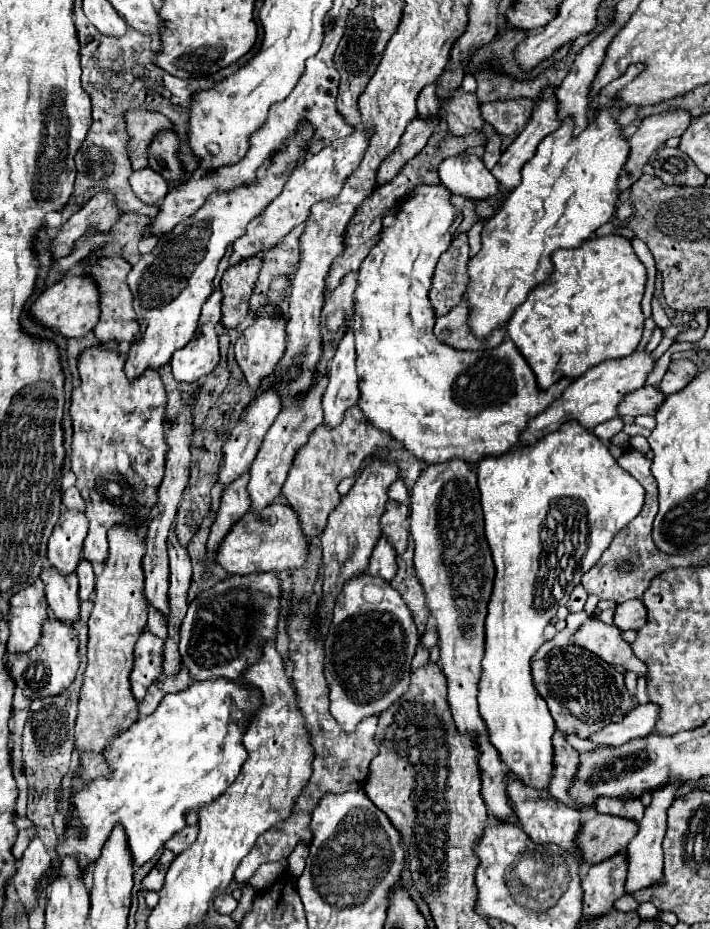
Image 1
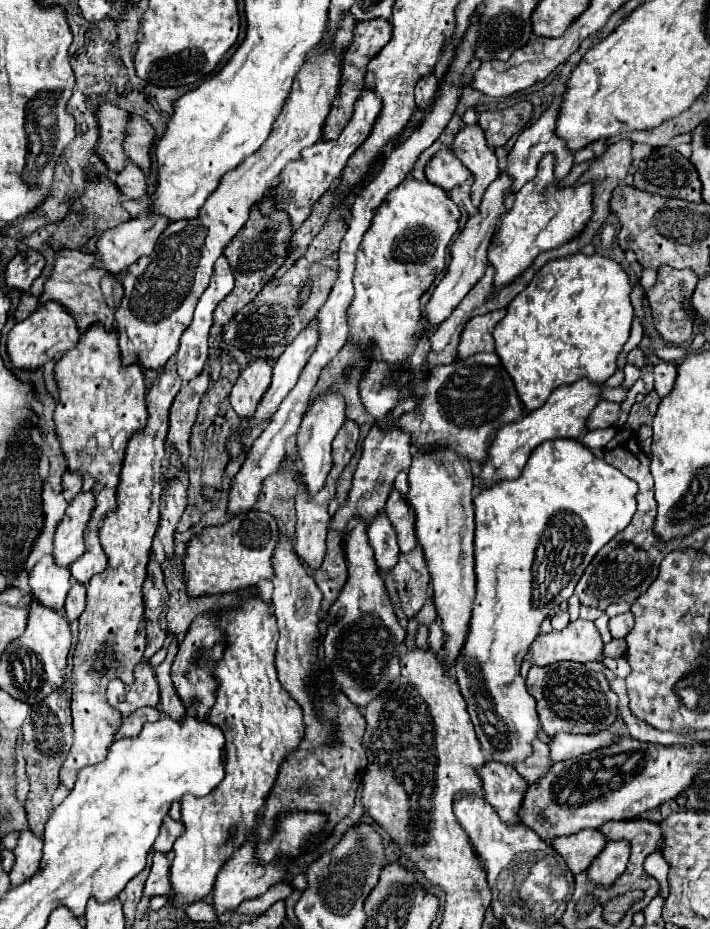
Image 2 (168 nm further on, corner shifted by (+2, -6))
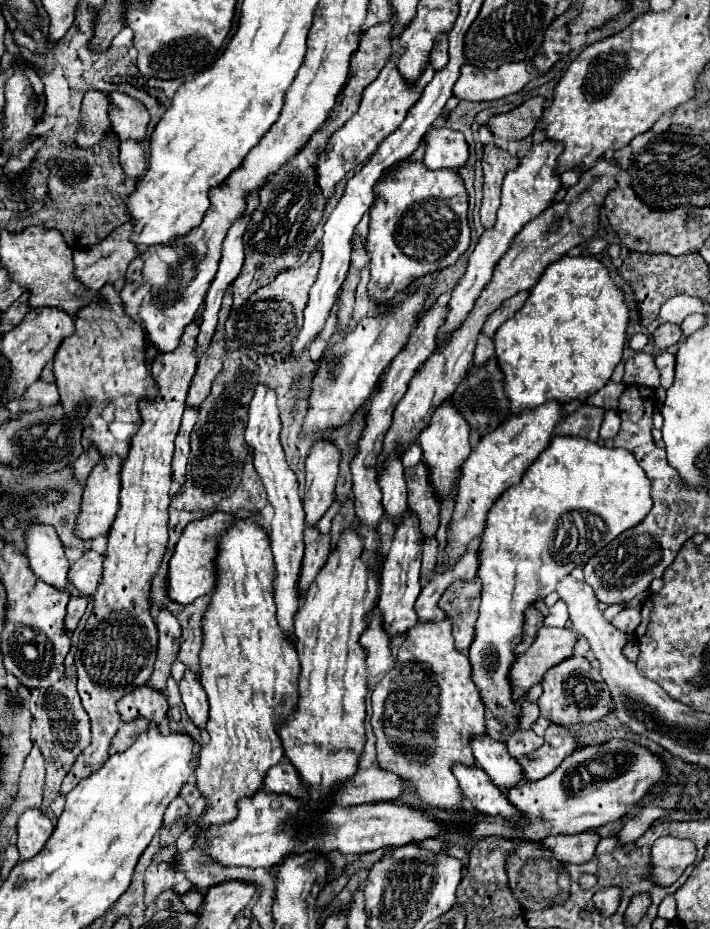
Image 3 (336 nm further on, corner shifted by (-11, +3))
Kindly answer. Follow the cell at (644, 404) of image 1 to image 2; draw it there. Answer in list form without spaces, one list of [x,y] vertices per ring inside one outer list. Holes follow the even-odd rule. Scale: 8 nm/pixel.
[[[602,401],[602,403],[596,405],[596,409],[592,409],[592,413],[588,415],[586,431],[610,427],[610,425],[616,423],[618,415],[620,415],[620,403],[606,403],[606,401]]]

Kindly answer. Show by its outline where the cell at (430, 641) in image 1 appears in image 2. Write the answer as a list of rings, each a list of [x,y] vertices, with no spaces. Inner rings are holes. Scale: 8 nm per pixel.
[[[436,617],[436,621],[430,625],[430,637],[428,637],[428,643],[430,643],[430,647],[432,647],[434,651],[440,651],[442,645],[444,645],[444,631],[442,631],[442,627],[440,627],[438,617]]]

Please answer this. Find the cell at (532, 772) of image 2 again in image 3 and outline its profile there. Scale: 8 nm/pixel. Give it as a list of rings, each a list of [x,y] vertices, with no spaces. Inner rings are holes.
[[[517,730],[507,738],[507,748],[513,758],[523,758],[543,746],[543,738],[533,730]]]

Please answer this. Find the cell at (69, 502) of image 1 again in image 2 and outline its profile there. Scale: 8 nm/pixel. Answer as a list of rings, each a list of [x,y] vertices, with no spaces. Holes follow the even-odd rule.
[[[64,473],[62,477],[62,495],[66,501],[72,501],[82,491],[80,473]]]

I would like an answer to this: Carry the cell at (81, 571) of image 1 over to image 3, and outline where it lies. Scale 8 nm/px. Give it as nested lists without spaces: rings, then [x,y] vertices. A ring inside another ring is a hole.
[[[71,596],[69,604],[67,604],[67,616],[65,616],[65,626],[69,626],[71,632],[77,628],[79,620],[81,620],[85,608],[87,608],[87,604],[89,604],[89,598],[85,598],[85,596]]]

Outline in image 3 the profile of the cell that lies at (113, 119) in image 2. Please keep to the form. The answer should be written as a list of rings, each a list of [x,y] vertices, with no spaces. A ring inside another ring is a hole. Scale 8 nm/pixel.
[[[89,90],[85,94],[85,104],[81,112],[83,120],[83,130],[77,136],[77,144],[81,148],[91,148],[99,144],[101,140],[109,138],[111,132],[111,120],[109,120],[109,110],[111,110],[111,98],[107,92],[99,90]]]

